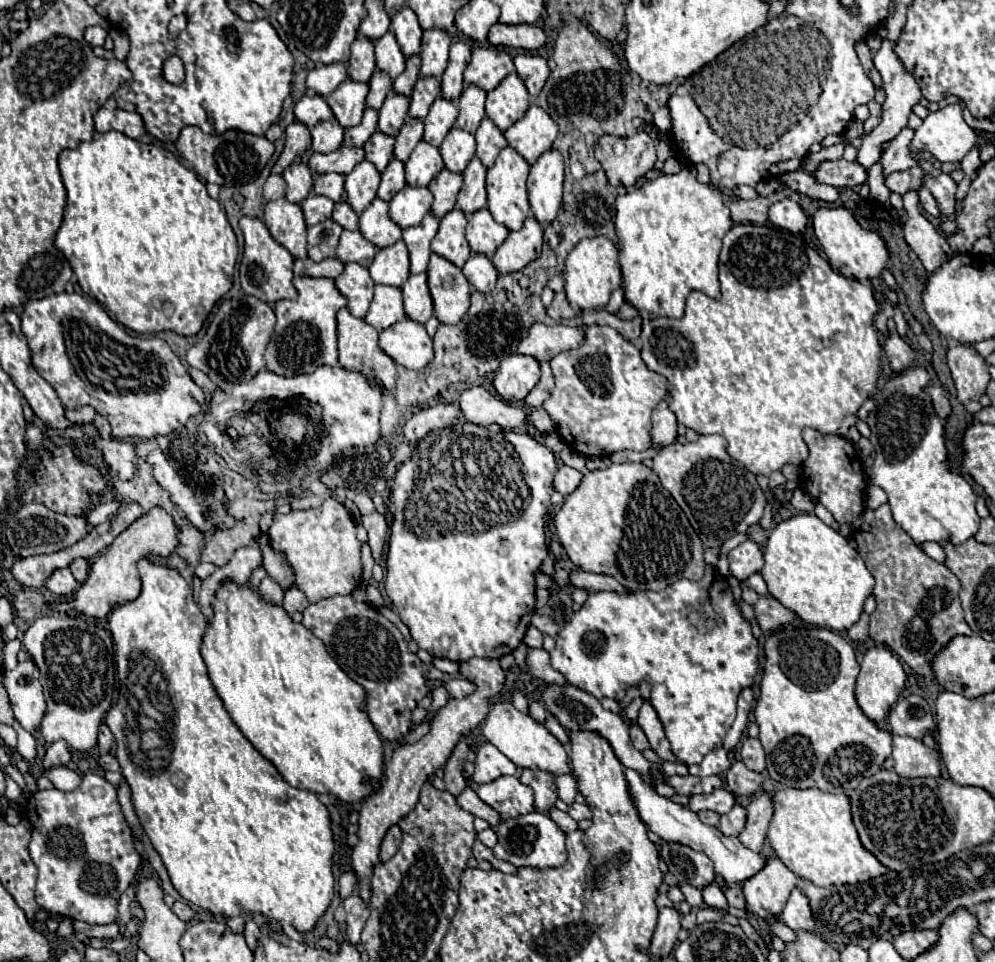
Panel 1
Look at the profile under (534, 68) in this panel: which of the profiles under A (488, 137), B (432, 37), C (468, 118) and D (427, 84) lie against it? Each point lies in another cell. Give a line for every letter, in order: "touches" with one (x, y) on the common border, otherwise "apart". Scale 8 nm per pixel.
A: apart
B: apart
C: apart
D: apart

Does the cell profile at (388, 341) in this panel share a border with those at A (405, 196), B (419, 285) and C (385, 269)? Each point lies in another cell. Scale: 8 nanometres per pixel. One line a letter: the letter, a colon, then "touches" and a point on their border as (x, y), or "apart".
A: apart
B: touches (415, 321)
C: apart

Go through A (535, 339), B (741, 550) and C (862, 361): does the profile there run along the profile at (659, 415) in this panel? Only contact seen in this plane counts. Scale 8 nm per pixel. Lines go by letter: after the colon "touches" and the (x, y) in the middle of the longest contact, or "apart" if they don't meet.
A: apart
B: apart
C: touches (672, 410)

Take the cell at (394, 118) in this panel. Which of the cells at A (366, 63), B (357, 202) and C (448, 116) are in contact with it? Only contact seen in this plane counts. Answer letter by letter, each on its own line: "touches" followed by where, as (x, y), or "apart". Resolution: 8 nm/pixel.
A: apart
B: apart
C: apart

